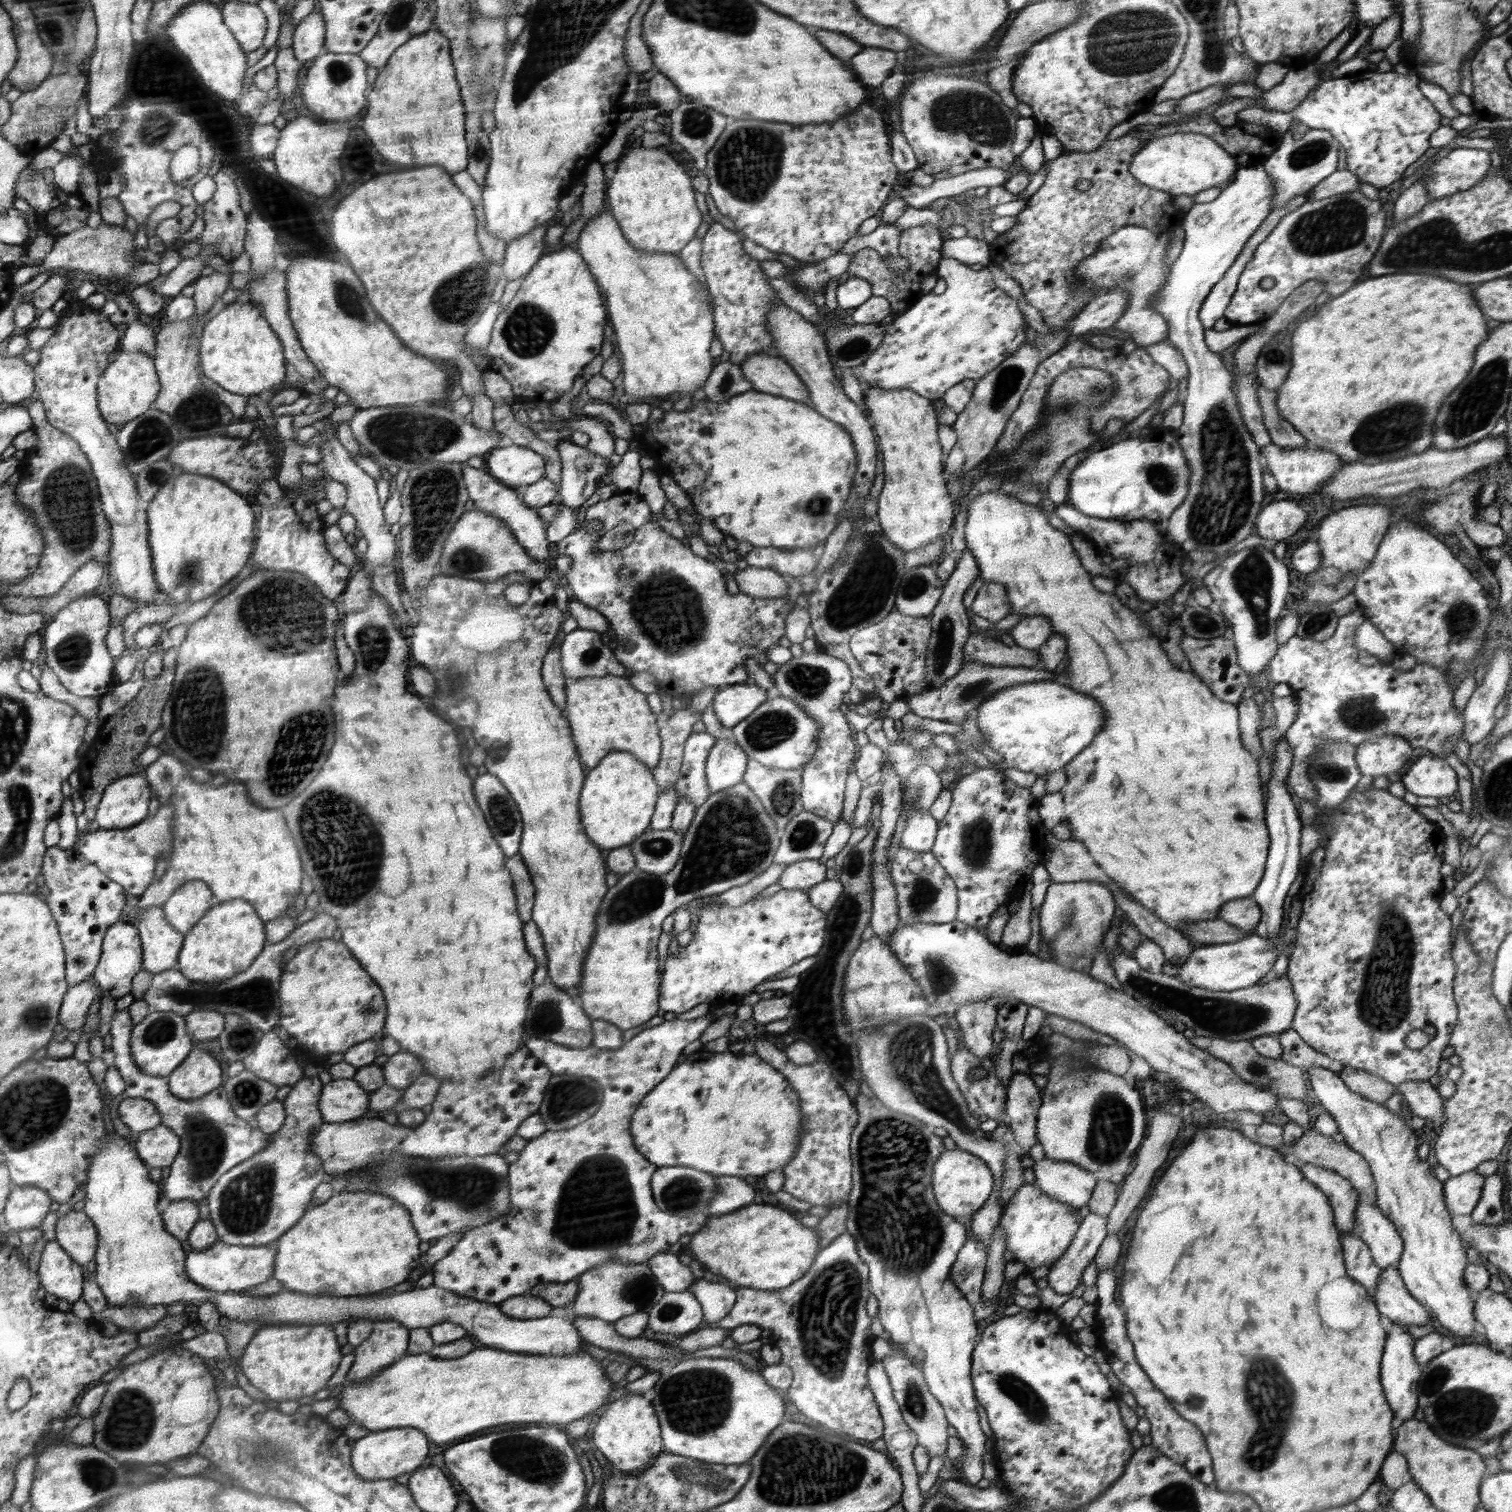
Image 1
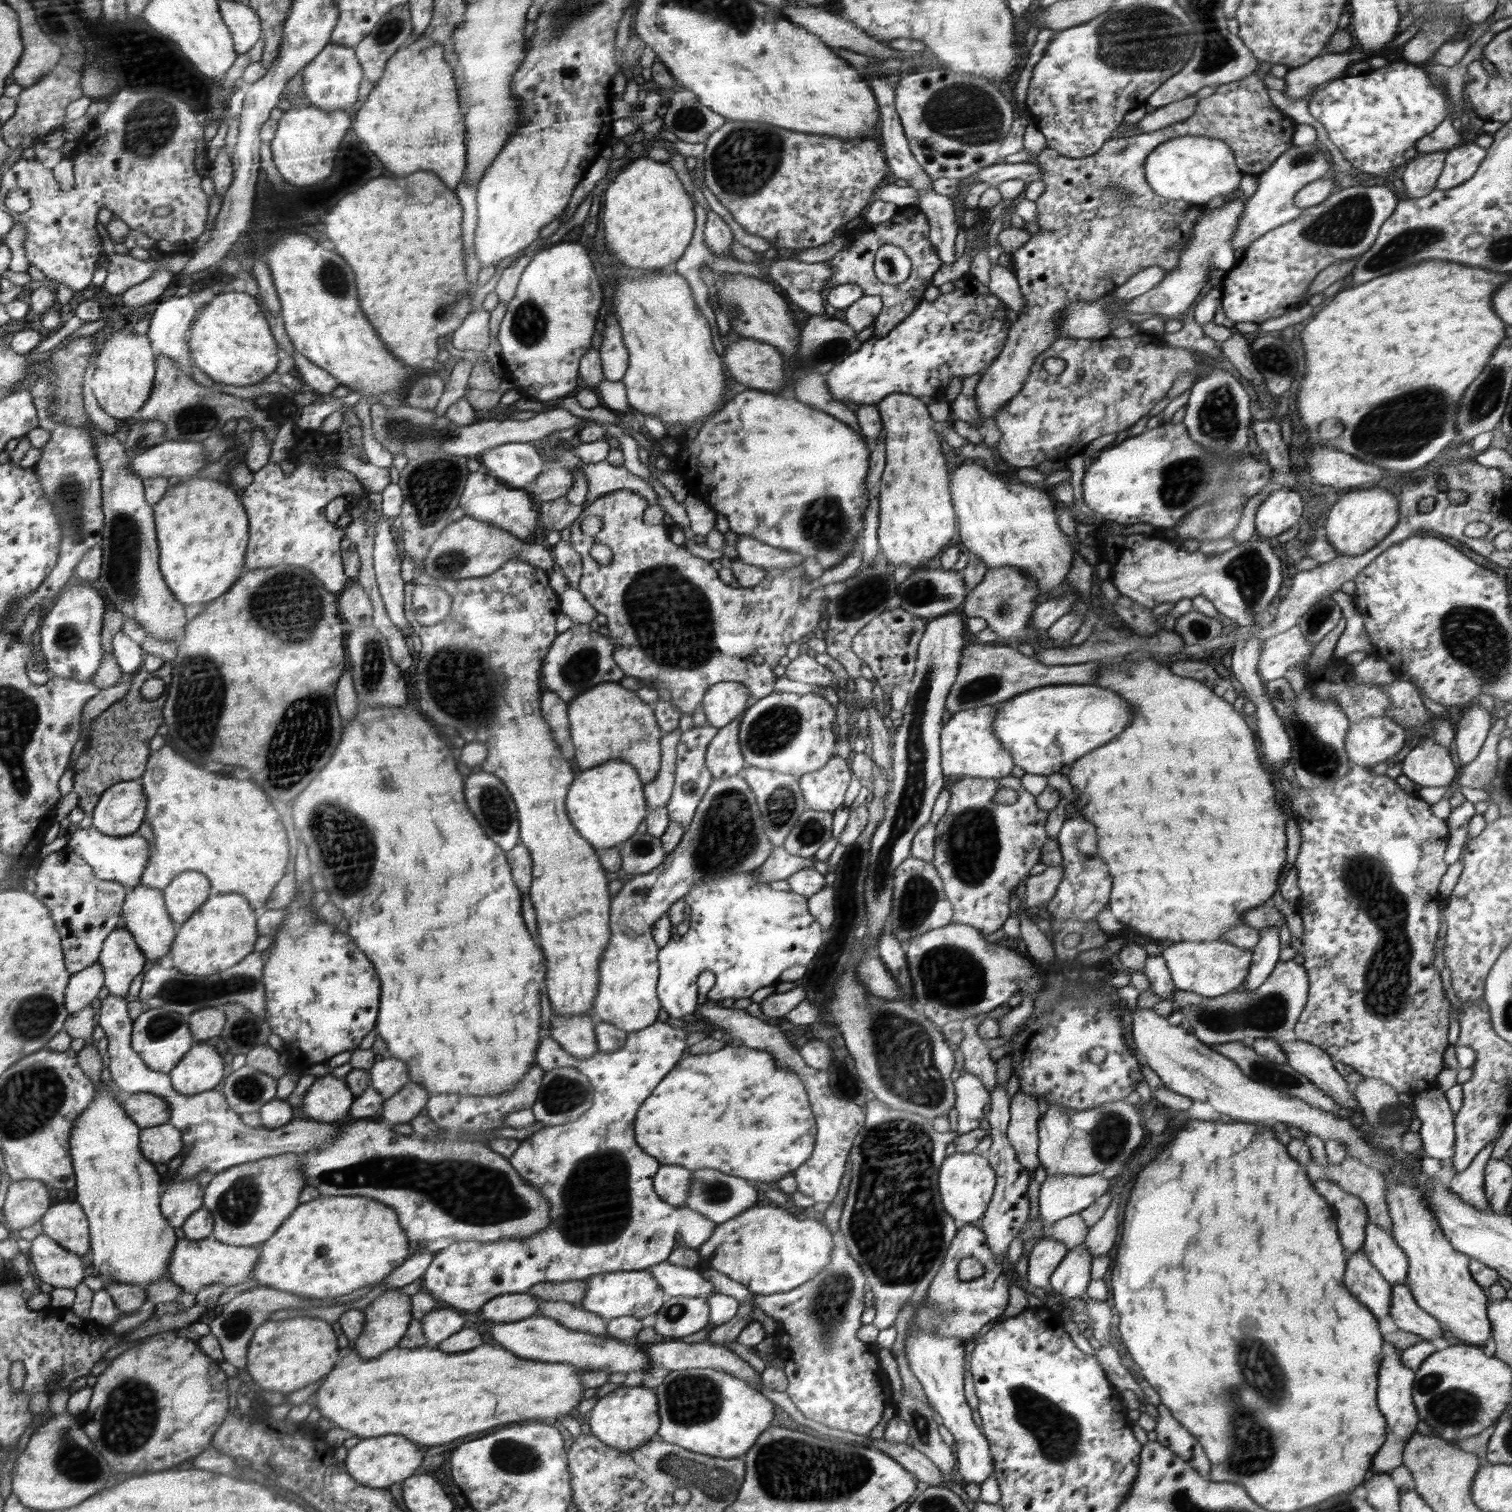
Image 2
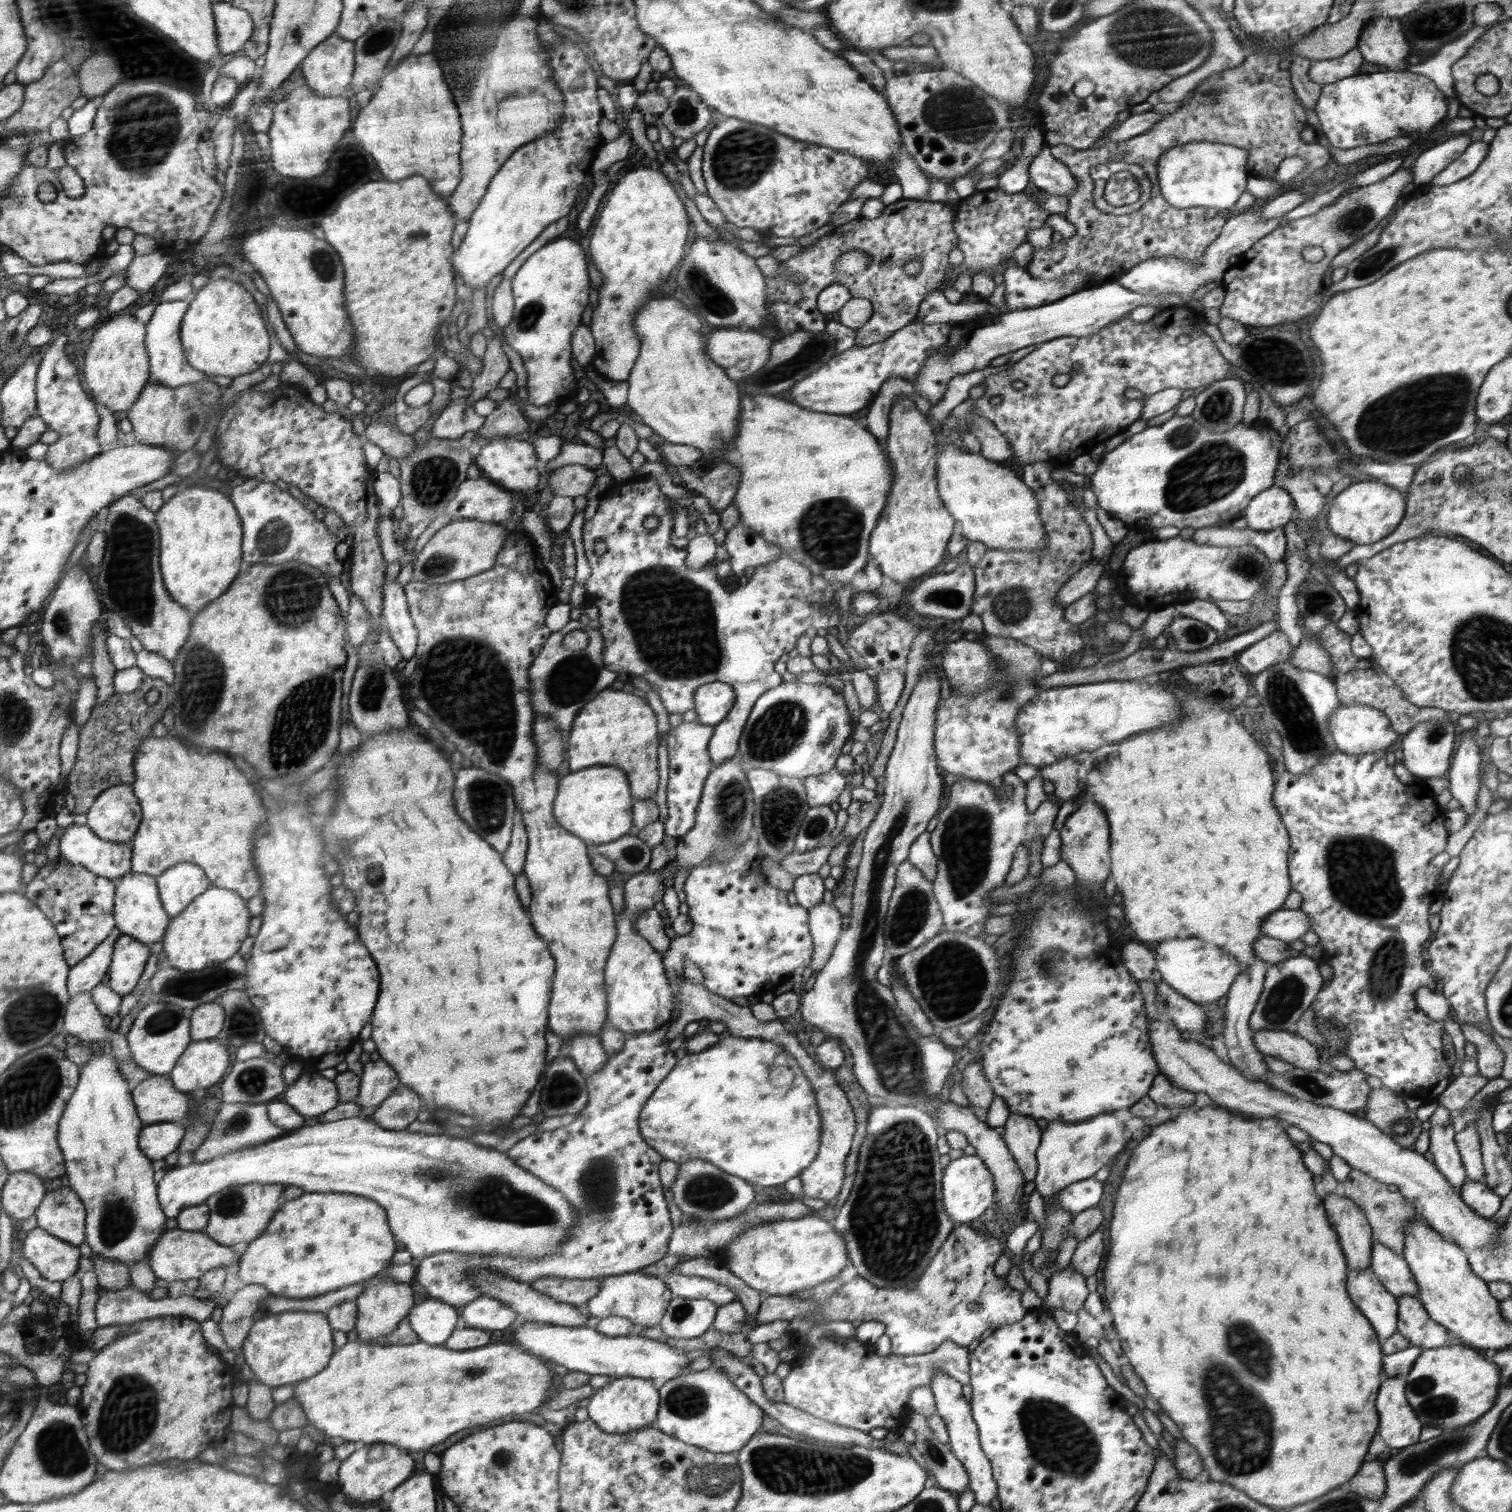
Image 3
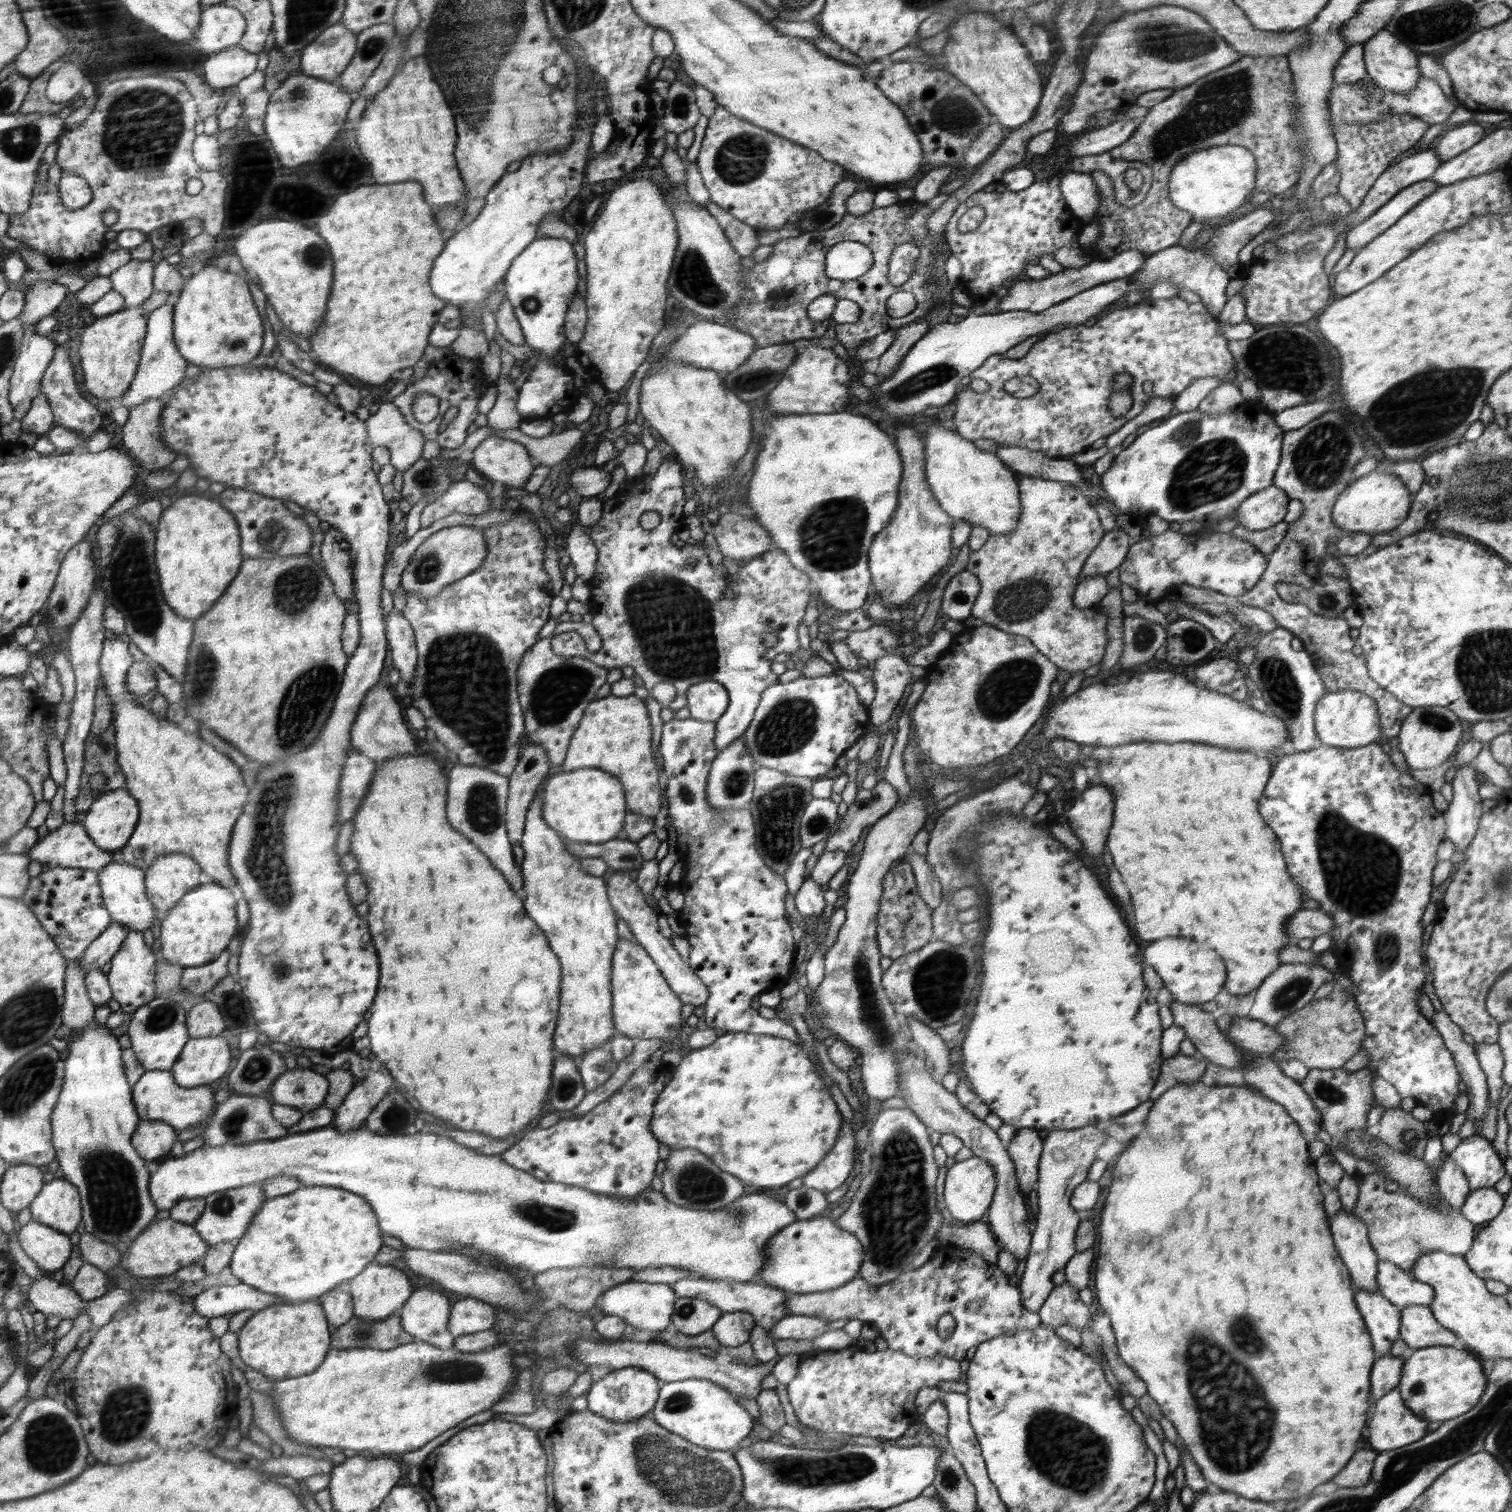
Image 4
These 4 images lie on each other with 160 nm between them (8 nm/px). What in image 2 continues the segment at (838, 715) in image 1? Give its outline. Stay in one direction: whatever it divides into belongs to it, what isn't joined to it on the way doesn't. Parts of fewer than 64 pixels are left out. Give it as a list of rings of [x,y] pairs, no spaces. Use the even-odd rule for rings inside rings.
[[[810,652],[800,654],[794,660],[785,666],[785,675],[790,680],[798,680],[798,682],[806,682],[810,686],[832,686],[832,680],[834,680],[834,674],[826,668],[826,666],[820,666],[816,661],[815,655]],[[839,755],[819,771],[800,776],[806,808],[832,812],[842,806],[852,776],[849,762]]]

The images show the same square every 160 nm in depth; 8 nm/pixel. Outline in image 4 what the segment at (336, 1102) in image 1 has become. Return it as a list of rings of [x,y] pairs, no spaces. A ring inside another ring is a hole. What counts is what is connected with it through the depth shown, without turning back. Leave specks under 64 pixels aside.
[[[294,1068],[272,1084],[272,1093],[268,1097],[273,1103],[294,1107],[304,1113],[323,1106],[330,1082],[324,1071]]]

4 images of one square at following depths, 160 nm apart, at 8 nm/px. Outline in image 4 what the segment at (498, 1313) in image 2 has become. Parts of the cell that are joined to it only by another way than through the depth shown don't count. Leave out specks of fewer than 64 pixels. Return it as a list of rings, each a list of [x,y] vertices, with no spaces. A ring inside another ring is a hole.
[[[466,1297],[452,1306],[448,1323],[452,1336],[472,1335],[496,1329],[494,1307],[474,1297]]]

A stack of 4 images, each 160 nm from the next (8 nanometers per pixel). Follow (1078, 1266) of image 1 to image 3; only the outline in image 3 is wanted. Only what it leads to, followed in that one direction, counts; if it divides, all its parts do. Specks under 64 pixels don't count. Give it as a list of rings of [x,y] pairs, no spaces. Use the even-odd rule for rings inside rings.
[[[1070,1266],[1067,1269],[1053,1272],[1048,1284],[1046,1306],[1041,1309],[1050,1313],[1052,1317],[1057,1308],[1077,1314],[1090,1293],[1086,1286],[1085,1276]]]

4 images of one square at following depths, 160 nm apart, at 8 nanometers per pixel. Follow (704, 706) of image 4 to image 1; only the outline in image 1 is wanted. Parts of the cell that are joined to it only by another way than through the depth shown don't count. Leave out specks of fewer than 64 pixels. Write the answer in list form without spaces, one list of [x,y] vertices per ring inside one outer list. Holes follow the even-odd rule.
[[[756,683],[732,684],[720,688],[711,705],[723,726],[730,730],[758,710],[772,693]]]

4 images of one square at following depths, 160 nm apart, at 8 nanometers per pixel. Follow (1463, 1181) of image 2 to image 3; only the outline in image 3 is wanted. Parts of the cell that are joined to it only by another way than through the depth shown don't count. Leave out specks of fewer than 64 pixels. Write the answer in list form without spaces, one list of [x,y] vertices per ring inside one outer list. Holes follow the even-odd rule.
[[[1470,1179],[1464,1182],[1459,1191],[1463,1201],[1473,1211],[1476,1211],[1478,1216],[1486,1219],[1491,1219],[1498,1212],[1503,1199],[1495,1192],[1492,1192],[1484,1182]]]

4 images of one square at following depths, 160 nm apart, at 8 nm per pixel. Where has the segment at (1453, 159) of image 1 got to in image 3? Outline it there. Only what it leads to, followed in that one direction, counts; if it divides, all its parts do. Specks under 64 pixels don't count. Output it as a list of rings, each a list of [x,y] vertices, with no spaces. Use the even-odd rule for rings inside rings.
[[[1476,141],[1453,160],[1440,174],[1431,180],[1431,186],[1446,186],[1470,176],[1484,160],[1489,151],[1489,142]]]

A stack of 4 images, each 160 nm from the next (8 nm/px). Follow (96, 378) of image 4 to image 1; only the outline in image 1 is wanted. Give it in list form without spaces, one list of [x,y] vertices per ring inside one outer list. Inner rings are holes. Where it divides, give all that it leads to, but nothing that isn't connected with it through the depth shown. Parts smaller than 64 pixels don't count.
[[[122,347],[114,362],[107,368],[106,374],[100,381],[99,405],[103,415],[110,425],[128,424],[139,419],[153,407],[163,391],[159,369],[157,368],[156,355],[148,354],[143,350],[128,352]]]

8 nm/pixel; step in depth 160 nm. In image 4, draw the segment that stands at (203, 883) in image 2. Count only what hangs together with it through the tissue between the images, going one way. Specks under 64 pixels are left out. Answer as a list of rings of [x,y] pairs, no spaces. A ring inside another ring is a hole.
[[[172,853],[168,856],[161,856],[152,868],[147,870],[148,894],[157,908],[159,920],[162,922],[171,914],[180,899],[202,883],[199,863],[184,853]]]

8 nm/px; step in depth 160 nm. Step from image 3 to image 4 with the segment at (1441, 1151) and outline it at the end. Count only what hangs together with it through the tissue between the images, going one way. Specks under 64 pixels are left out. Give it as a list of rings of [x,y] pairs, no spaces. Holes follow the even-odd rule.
[[[1450,1156],[1443,1160],[1441,1169],[1437,1170],[1435,1184],[1438,1194],[1454,1210],[1459,1210],[1471,1191],[1464,1171],[1452,1162]]]

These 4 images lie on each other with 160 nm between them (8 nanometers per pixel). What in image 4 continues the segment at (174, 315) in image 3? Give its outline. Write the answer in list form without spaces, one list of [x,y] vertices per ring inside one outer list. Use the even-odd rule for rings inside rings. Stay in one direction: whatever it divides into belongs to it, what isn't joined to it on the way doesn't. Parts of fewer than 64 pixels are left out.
[[[172,295],[172,298],[162,308],[148,316],[149,331],[144,345],[143,362],[140,365],[139,374],[128,394],[122,398],[107,400],[112,406],[111,409],[119,406],[126,406],[131,409],[148,399],[163,397],[185,379],[184,372],[186,372],[186,366],[189,362],[178,352],[173,339],[173,314],[176,300],[177,295]]]

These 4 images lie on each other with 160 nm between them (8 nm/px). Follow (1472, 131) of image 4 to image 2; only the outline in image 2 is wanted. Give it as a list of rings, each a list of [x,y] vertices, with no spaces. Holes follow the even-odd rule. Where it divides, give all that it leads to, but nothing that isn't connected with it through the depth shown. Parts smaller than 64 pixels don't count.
[[[1446,150],[1414,157],[1406,163],[1402,181],[1404,194],[1400,198],[1420,198],[1436,188],[1437,178],[1444,168]]]

